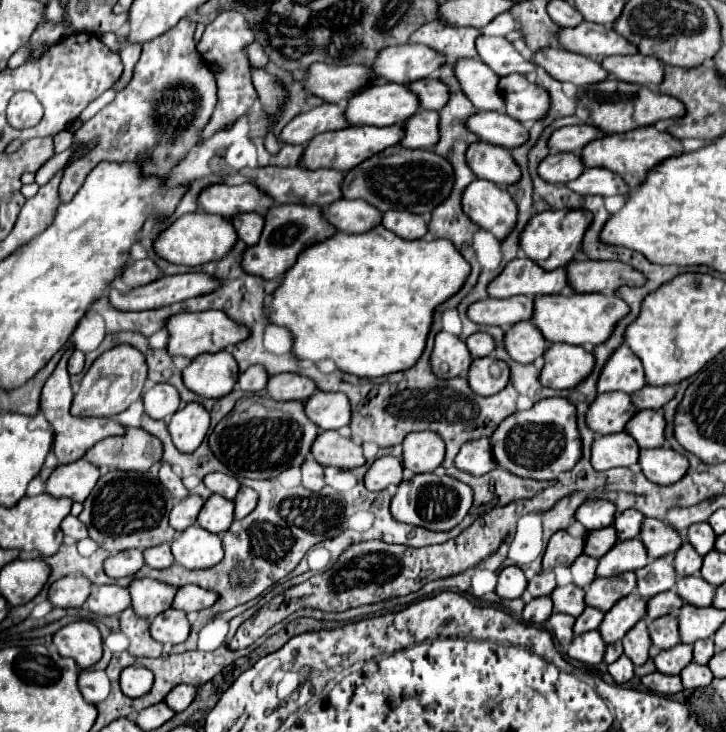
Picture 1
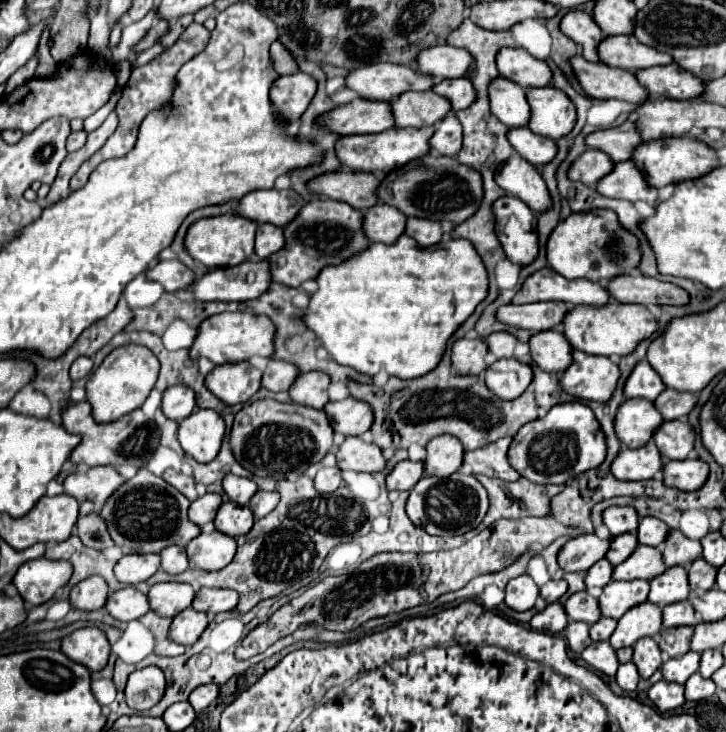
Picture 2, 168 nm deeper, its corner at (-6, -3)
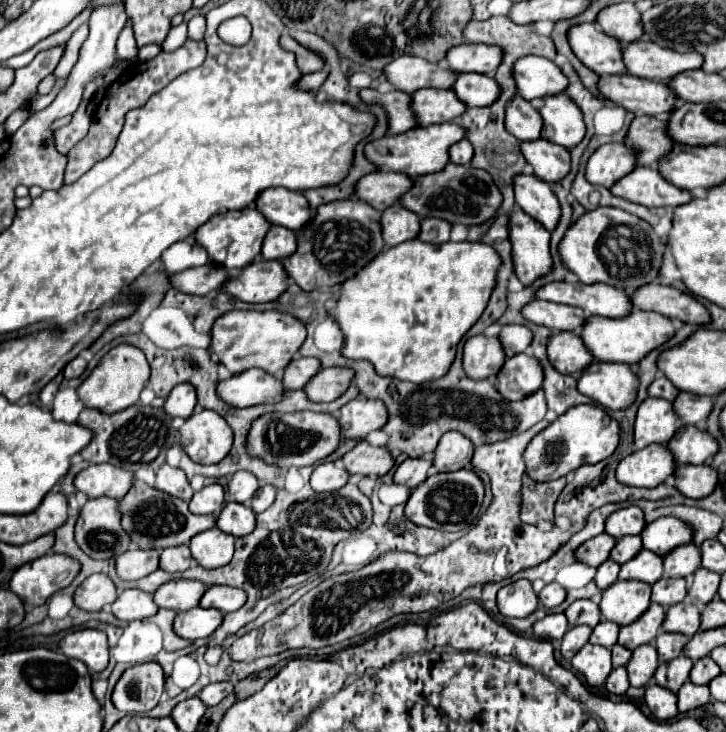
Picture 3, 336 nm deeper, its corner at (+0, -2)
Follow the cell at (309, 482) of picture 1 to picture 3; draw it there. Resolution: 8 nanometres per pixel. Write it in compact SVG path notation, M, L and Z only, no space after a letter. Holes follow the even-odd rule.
M322 462L314 468L310 484L316 492L336 492L346 486L350 474L336 462Z

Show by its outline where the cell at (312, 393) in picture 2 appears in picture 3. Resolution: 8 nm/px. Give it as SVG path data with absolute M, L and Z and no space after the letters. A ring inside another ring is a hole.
M322 368L304 390L312 402L334 402L348 390L352 378L354 370L350 368Z

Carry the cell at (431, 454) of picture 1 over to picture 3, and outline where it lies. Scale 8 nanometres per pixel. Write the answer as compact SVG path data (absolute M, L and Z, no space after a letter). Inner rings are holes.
M448 432L440 438L436 448L434 468L438 472L456 472L470 466L474 454L474 444L460 432Z

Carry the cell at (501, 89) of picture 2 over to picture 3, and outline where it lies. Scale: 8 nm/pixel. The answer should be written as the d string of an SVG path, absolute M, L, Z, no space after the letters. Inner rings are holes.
M516 96L516 100L512 100L508 106L508 132L512 132L520 142L532 142L540 138L542 116L522 96Z

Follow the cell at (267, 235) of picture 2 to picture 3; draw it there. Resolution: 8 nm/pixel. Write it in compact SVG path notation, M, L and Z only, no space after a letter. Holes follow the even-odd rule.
M272 226L268 238L264 238L262 256L266 260L282 260L296 252L296 232L284 226Z

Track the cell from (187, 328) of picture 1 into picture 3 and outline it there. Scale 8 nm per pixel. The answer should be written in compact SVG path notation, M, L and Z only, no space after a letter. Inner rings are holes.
M230 310L220 320L216 320L212 328L212 354L232 372L240 374L248 368L262 368L274 376L280 376L284 368L290 364L294 354L306 340L306 324L292 314L268 310Z

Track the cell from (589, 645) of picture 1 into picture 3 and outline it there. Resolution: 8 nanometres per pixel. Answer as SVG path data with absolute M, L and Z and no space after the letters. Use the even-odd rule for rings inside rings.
M586 644L574 658L572 658L572 668L580 672L588 686L602 686L608 674L612 672L612 662L610 662L610 650Z

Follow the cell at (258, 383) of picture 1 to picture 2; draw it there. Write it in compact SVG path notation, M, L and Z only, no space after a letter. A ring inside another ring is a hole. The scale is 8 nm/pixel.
M270 359L268 367L266 367L264 375L262 375L262 387L268 389L268 391L272 391L272 393L286 391L288 385L292 385L292 381L294 381L296 375L298 375L296 365L286 363L286 361Z

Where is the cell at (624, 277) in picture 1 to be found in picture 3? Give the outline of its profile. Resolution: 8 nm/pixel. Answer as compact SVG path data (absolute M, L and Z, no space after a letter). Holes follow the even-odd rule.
M648 284L632 294L634 308L638 310L652 310L666 318L678 318L688 324L708 324L708 310L690 294L660 286L660 284Z

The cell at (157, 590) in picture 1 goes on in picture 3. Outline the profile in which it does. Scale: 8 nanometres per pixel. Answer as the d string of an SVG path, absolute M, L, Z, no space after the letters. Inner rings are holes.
M172 580L156 590L154 600L160 608L170 608L176 612L184 612L196 608L200 596L206 592L208 586L200 580Z

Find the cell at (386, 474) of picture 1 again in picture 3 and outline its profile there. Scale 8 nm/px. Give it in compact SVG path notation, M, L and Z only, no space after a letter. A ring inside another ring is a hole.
M406 458L396 468L394 482L396 484L404 484L408 488L416 488L416 486L420 486L428 478L430 468L432 468L432 460L426 460L426 458Z

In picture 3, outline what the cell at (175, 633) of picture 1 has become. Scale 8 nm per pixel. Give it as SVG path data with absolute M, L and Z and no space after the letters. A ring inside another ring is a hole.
M192 608L188 612L180 612L174 620L174 632L186 640L208 638L224 620L224 614L216 608Z

